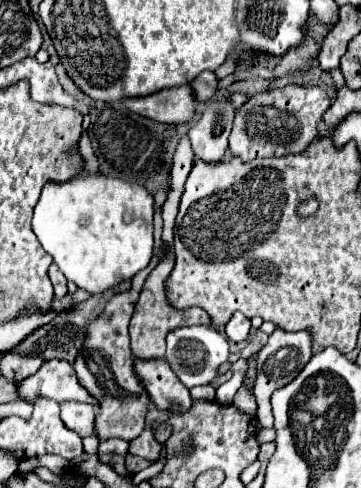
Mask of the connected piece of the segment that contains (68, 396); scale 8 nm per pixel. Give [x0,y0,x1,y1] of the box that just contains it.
[17,360,97,406]

